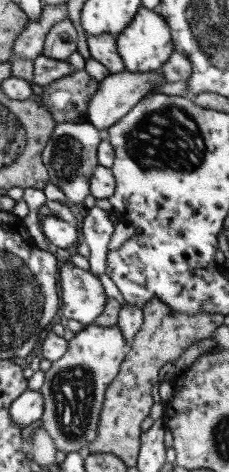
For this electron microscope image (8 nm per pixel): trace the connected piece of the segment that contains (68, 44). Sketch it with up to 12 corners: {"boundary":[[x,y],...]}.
{"boundary":[[65,18],[51,25],[41,55],[66,61],[77,33]]}

